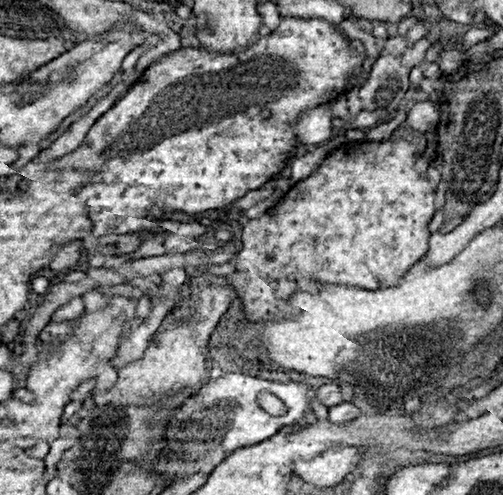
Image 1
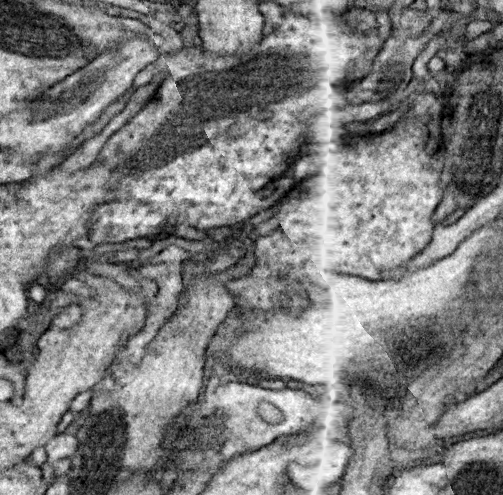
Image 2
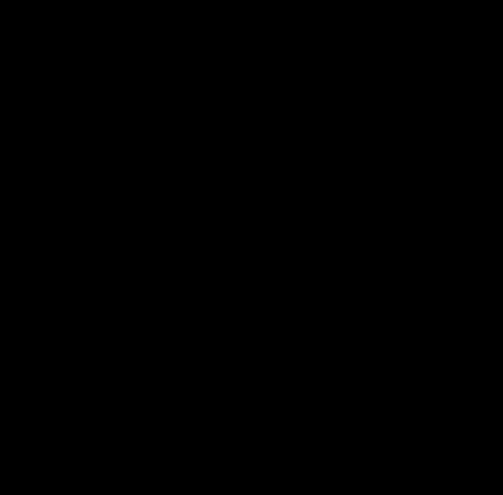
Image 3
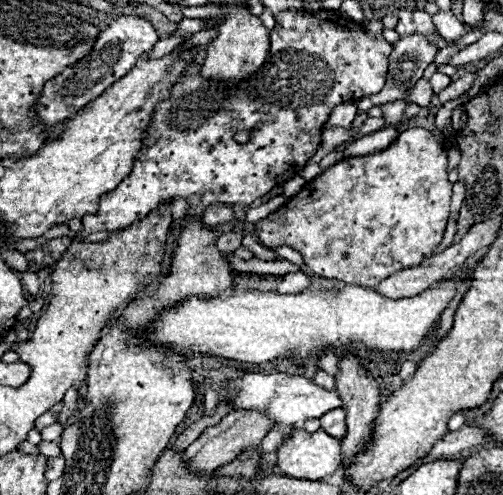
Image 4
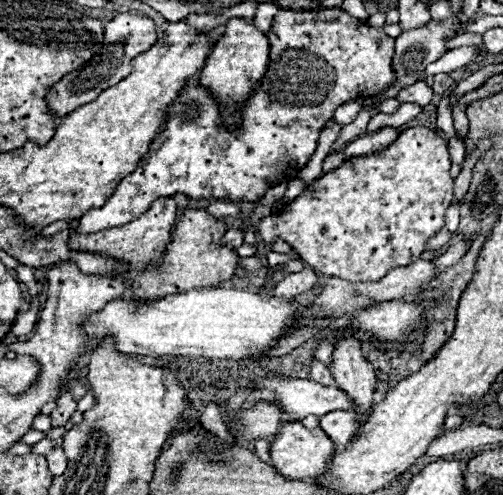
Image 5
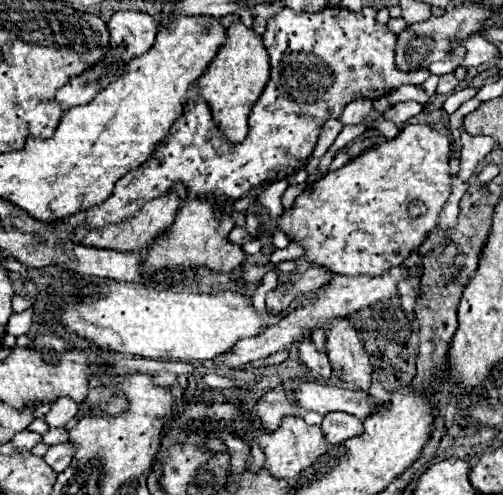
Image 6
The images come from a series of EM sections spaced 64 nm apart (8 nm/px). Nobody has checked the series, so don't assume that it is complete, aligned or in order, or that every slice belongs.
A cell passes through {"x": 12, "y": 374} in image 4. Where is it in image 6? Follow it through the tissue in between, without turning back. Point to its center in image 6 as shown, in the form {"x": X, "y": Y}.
{"x": 24, "y": 378}

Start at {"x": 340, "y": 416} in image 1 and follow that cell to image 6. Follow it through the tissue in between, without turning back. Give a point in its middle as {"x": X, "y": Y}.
{"x": 337, "y": 427}

